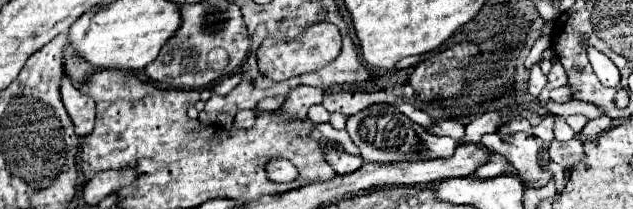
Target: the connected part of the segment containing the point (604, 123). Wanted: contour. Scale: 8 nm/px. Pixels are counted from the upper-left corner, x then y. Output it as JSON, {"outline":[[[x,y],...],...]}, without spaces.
{"outline":[[[601,116],[597,120],[589,120],[585,124],[585,128],[581,130],[581,136],[583,138],[595,138],[597,134],[601,134],[601,132],[605,132],[609,128],[611,128],[611,118],[609,116]]]}

